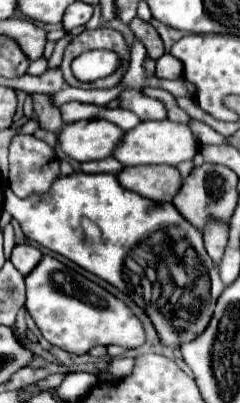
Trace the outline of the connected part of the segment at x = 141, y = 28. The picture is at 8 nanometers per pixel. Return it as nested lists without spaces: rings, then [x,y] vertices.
[[[133,18],[131,24],[129,24],[129,28],[131,28],[131,32],[133,32],[133,34],[135,34],[143,44],[145,44],[147,54],[149,54],[151,58],[157,60],[159,56],[165,54],[163,42],[161,42],[157,30],[155,30],[149,22],[145,22],[145,20],[141,20],[141,18]]]

